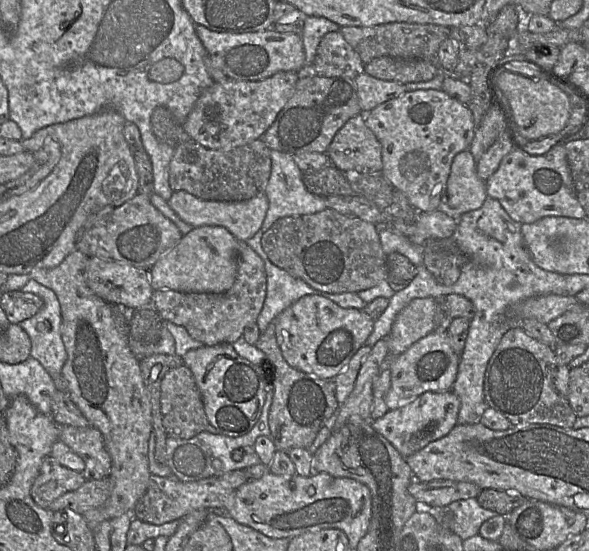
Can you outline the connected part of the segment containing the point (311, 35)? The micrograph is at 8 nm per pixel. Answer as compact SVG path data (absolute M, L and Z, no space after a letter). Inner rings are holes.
M302 16L303 30L301 33L304 51L305 65L297 72L299 80L312 74L312 63L316 57L317 48L321 39L329 32L340 31L338 24L324 18L315 16Z

